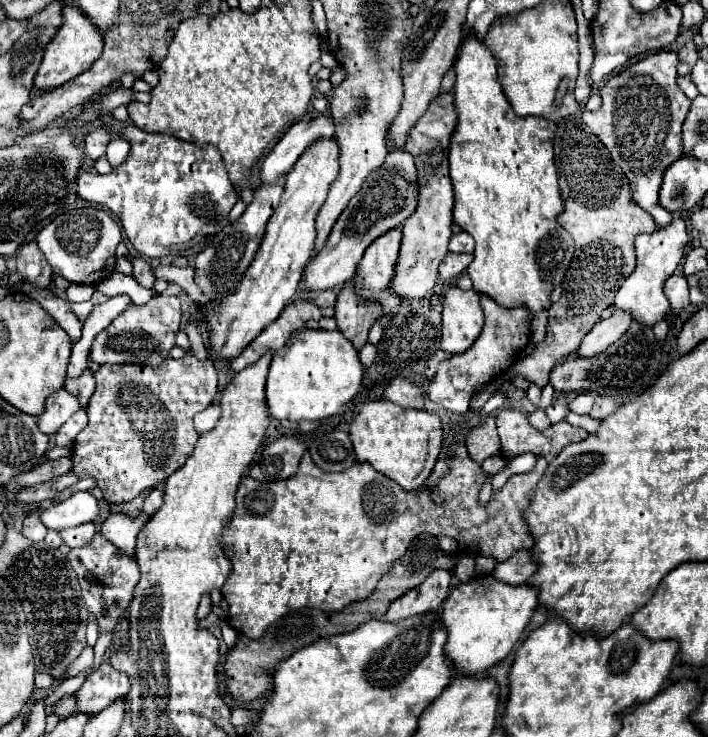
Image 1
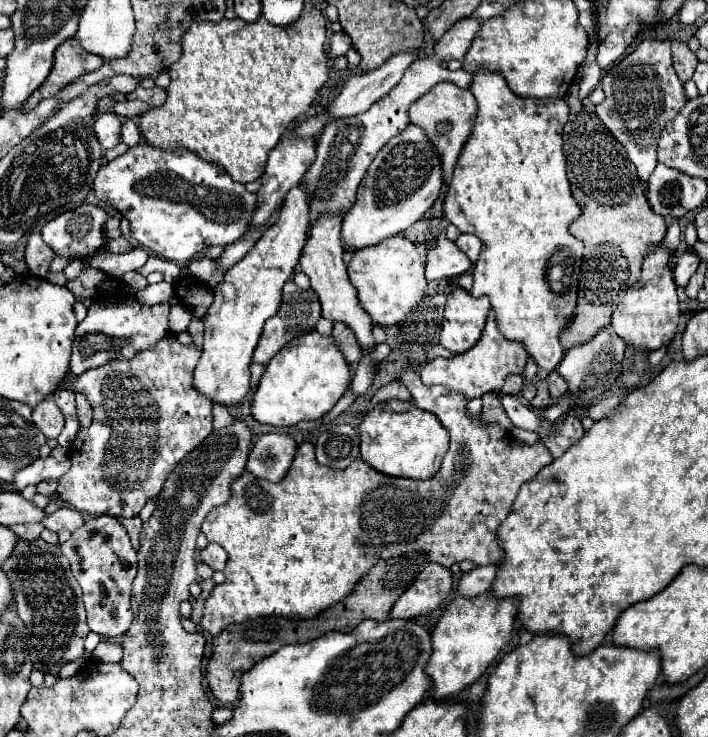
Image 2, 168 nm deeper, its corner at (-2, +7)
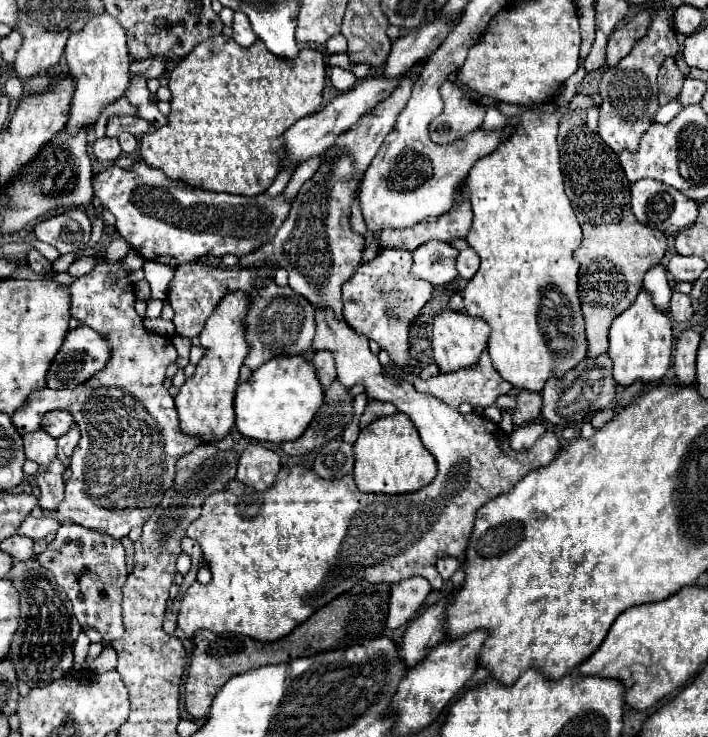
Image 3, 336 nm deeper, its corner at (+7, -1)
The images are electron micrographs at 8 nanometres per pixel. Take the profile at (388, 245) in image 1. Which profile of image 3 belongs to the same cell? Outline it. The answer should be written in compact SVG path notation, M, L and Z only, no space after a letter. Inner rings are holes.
M381 250L375 260L363 262L353 278L343 286L343 320L361 336L367 336L369 340L375 340L381 350L385 350L397 368L409 366L409 328L413 320L419 316L421 308L431 300L433 286L429 282L423 282L411 274L413 258L405 250Z

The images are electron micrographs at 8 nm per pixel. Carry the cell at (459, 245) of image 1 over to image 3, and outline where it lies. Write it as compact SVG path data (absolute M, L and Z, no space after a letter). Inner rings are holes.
M471 248L461 250L459 256L457 256L457 272L459 272L459 276L465 278L465 280L471 280L477 270L479 270L479 256Z

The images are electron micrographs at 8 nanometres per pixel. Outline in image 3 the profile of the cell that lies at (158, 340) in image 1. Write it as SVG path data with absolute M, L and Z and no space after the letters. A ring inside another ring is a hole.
M79 326L65 336L61 350L53 358L53 364L49 366L45 386L55 388L55 390L57 388L75 388L77 384L83 384L93 374L97 374L101 368L105 368L107 360L109 360L109 342L105 338L101 338L93 328Z

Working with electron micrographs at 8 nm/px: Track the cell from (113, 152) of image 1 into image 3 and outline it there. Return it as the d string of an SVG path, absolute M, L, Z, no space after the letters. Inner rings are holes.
M123 132L123 134L119 136L119 144L121 144L121 148L123 148L123 152L125 152L125 154L133 154L133 152L137 150L139 140L137 140L135 136L131 136L131 134Z

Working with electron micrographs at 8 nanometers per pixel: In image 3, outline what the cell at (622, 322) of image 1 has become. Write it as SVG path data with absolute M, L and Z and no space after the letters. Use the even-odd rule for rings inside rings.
M607 354L599 358L587 358L577 368L569 370L561 380L551 378L545 388L541 390L543 406L541 406L541 418L555 426L573 426L585 422L589 412L597 412L603 408L609 408L609 404L617 396L617 384L611 376L611 360Z

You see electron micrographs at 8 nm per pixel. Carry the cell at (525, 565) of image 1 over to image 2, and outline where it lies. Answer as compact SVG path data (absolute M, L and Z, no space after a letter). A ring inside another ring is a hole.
M498 564L492 566L478 566L470 572L466 572L458 584L458 594L460 596L478 596L482 592L492 590L494 580L496 580Z

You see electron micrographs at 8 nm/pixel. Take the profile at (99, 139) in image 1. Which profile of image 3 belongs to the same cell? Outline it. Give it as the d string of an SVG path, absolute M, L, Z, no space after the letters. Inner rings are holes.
M101 138L101 140L95 140L95 144L93 144L93 154L95 154L99 160L113 162L113 160L117 160L117 158L123 154L123 150L121 150L121 146L119 146L117 140L113 140L113 138Z

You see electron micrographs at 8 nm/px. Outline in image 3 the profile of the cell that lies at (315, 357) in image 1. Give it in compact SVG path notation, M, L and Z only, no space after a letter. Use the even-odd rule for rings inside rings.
M277 356L275 360L269 360L261 368L257 368L247 382L239 384L235 392L235 416L237 416L235 426L245 438L283 444L301 436L321 406L323 406L323 388L315 376L313 364L305 362L301 356Z

